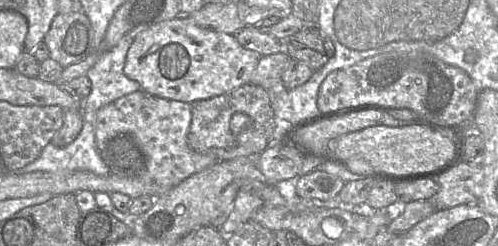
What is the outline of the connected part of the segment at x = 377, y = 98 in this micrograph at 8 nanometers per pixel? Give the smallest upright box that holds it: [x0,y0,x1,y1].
[317,52,478,128]

